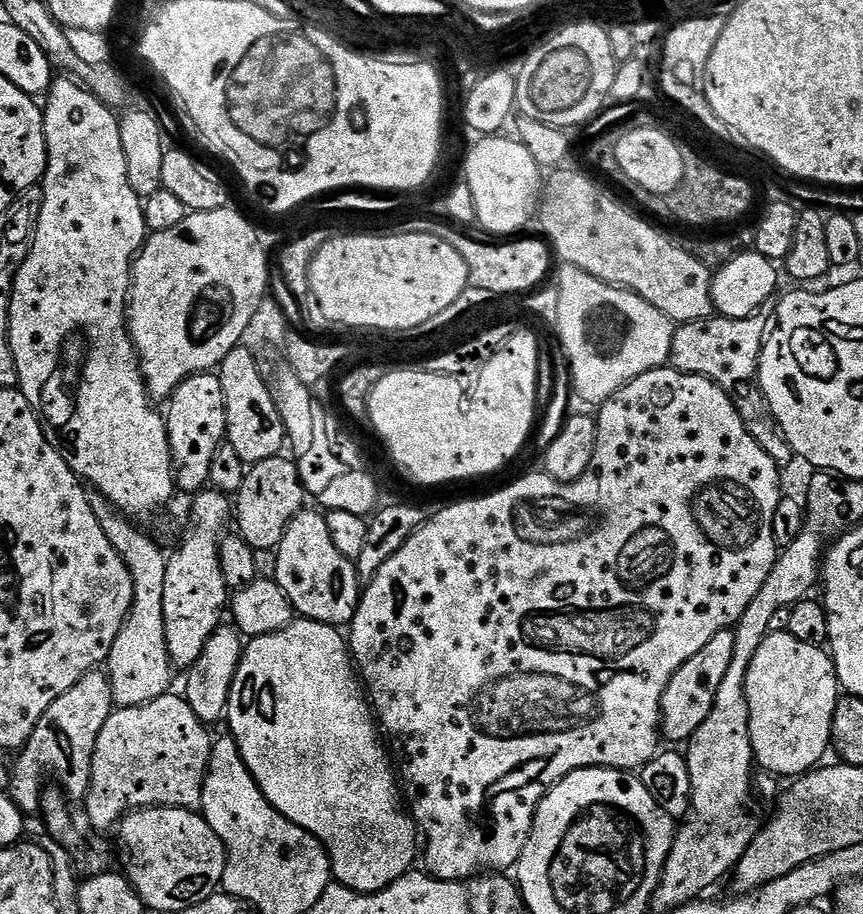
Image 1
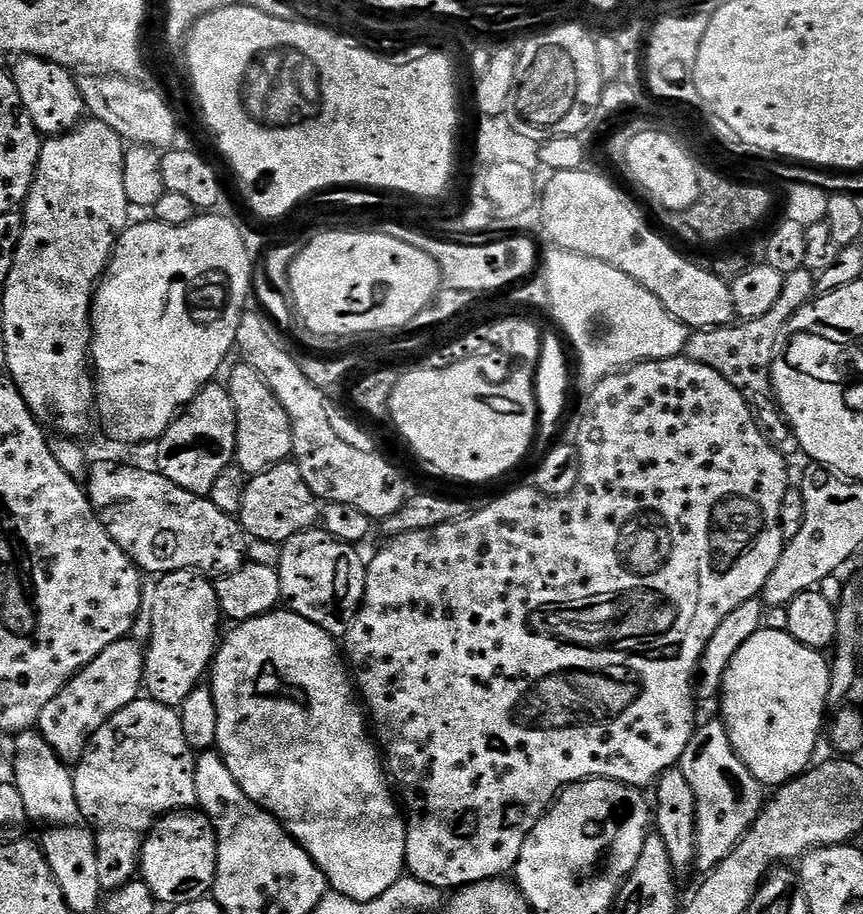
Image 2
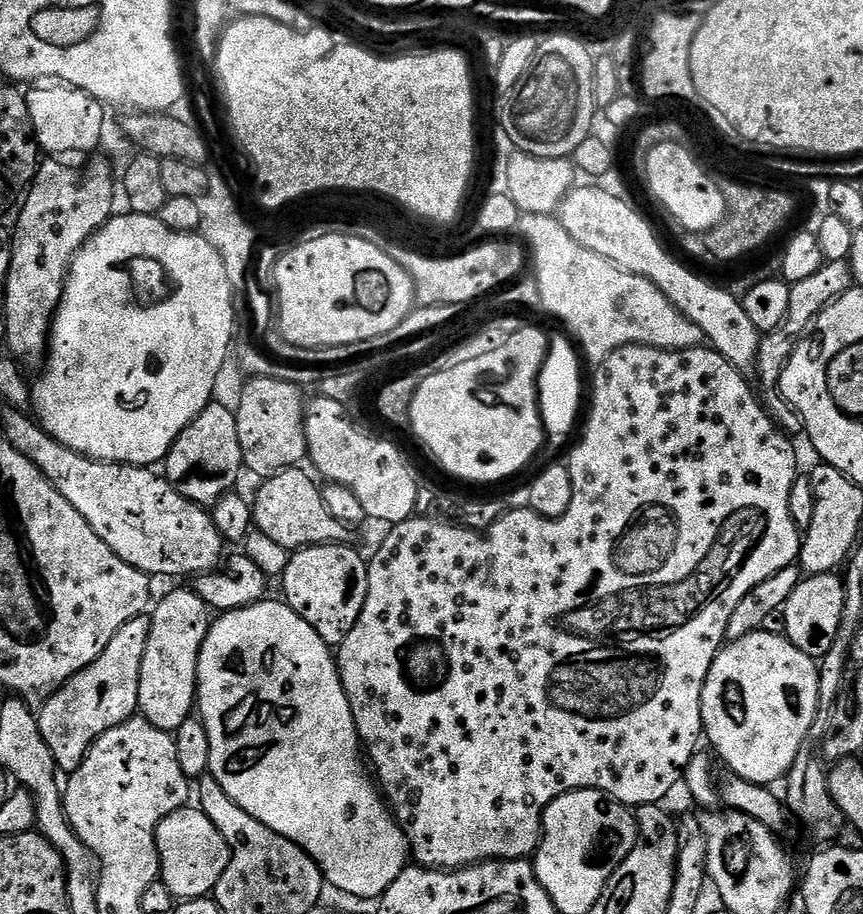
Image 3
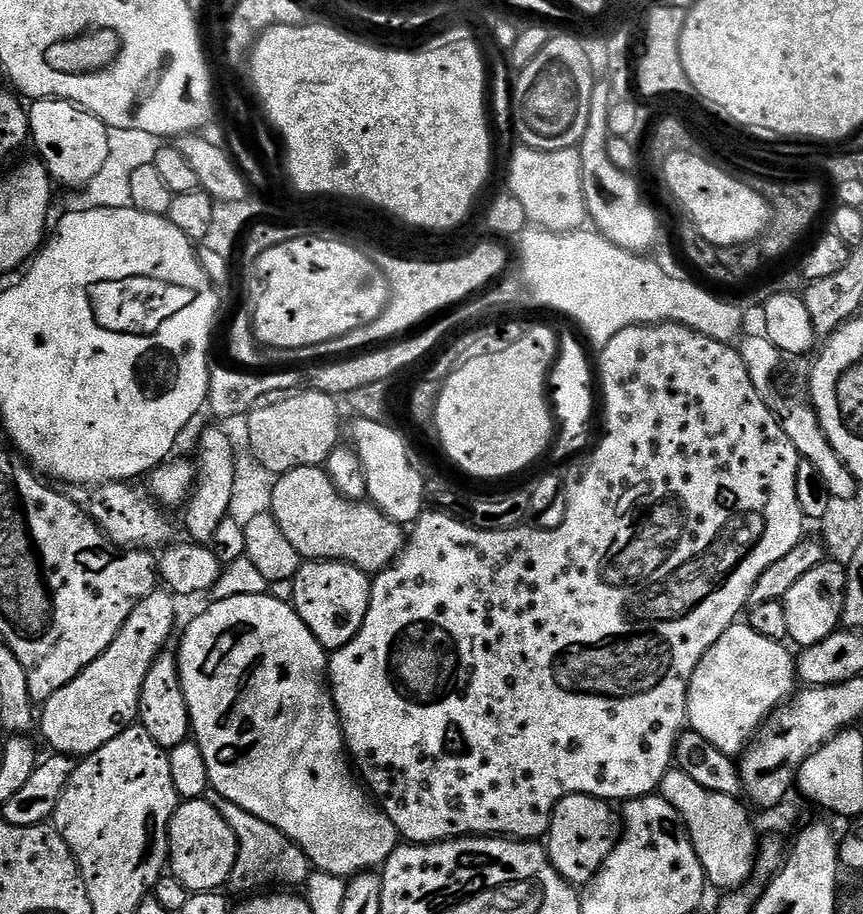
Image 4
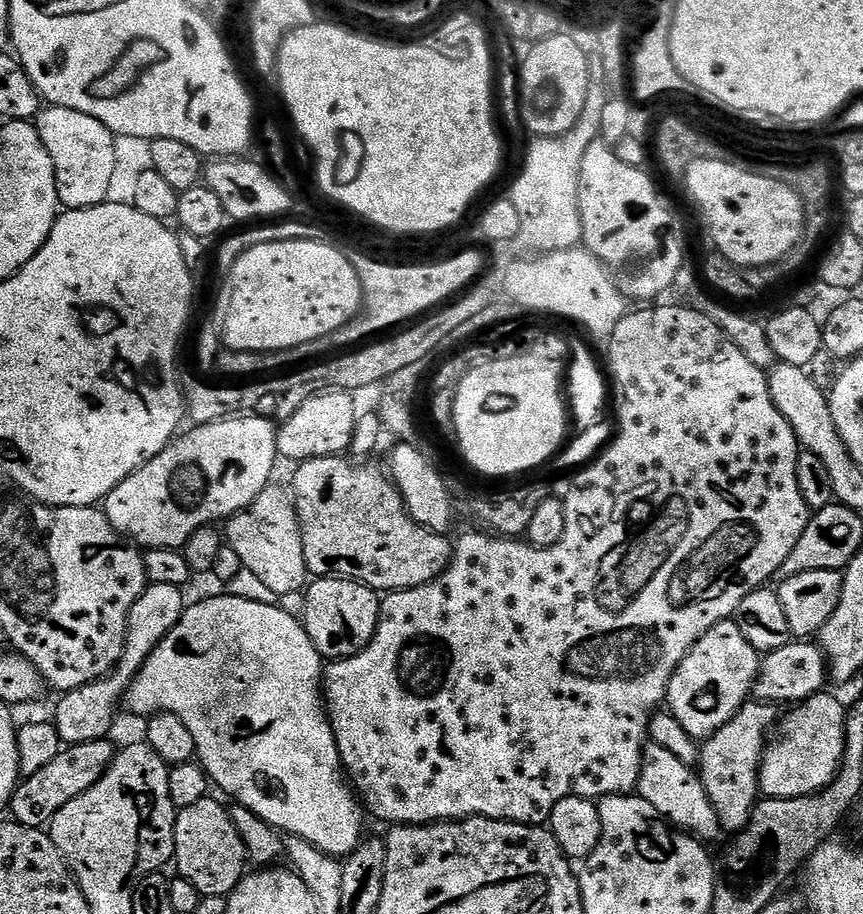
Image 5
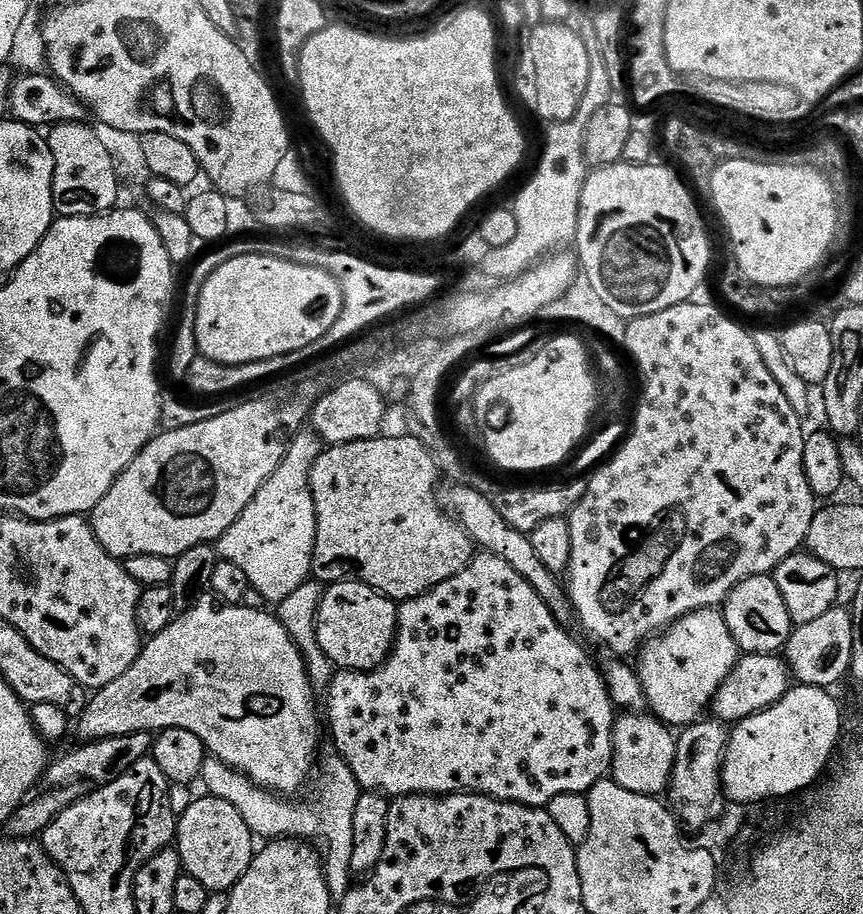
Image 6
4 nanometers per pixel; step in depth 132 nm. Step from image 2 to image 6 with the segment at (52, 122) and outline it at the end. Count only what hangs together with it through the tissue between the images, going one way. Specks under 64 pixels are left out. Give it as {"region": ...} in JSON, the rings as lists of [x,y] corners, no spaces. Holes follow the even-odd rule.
{"region":[[[91,123],[53,124],[47,133],[50,152],[54,158],[53,206],[55,215],[100,216],[117,207],[116,199],[122,183],[116,177],[118,165],[108,150],[98,142],[95,127]]]}

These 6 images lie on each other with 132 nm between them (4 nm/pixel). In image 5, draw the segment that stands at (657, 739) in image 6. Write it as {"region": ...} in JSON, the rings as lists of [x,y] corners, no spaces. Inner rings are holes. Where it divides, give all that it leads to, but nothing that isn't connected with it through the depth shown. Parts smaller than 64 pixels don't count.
{"region":[[[649,742],[644,746],[638,794],[646,802],[650,802],[650,806],[654,806],[654,810],[658,810],[658,814],[671,821],[679,831],[691,834],[701,842],[709,842],[708,840],[716,840],[722,836],[718,814],[693,766],[683,764],[660,745]]]}

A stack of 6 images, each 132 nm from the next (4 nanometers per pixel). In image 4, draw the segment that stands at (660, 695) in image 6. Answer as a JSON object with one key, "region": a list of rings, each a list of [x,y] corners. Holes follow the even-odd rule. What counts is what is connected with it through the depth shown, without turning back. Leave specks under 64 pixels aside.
{"region":[[[737,622],[728,627],[726,634],[722,634],[722,638],[718,638],[718,642],[706,650],[688,683],[688,723],[691,731],[700,734],[725,755],[739,757],[763,729],[765,720],[797,691],[796,662],[793,653],[788,653],[784,646],[779,640],[758,634],[758,630],[746,622]]]}

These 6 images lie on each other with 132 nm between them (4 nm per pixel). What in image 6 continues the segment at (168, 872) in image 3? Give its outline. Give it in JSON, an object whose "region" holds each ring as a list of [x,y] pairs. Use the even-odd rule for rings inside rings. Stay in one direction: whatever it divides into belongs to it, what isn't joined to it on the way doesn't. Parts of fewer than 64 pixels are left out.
{"region":[[[204,794],[201,800],[193,799],[190,810],[178,817],[174,850],[180,856],[183,875],[198,878],[209,893],[227,893],[241,880],[254,855],[252,843],[254,837],[246,822],[242,822],[242,814],[217,796]]]}

